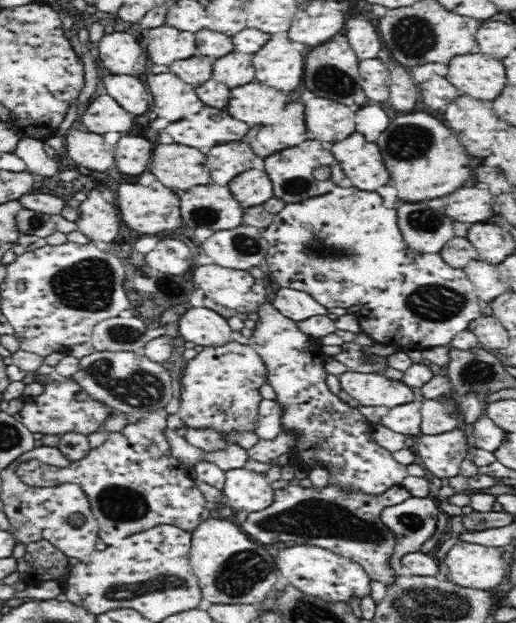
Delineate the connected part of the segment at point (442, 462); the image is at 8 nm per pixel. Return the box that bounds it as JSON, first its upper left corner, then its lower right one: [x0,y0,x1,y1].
[417,426,469,477]

